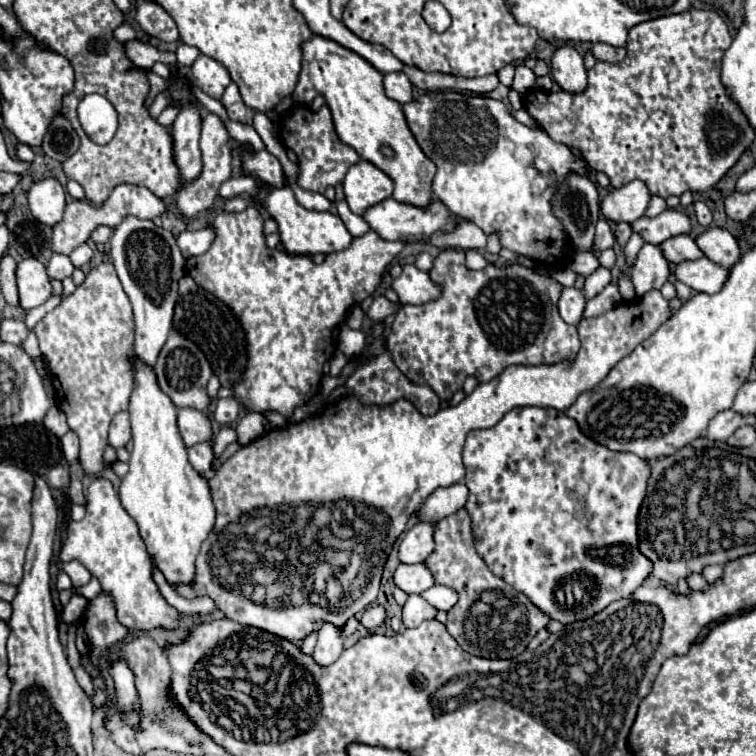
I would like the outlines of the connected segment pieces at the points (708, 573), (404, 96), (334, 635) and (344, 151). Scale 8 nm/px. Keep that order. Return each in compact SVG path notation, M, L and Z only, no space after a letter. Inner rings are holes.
M706 566L702 570L702 576L706 578L708 584L714 584L714 582L718 582L724 576L724 568L722 566Z
M404 72L384 74L384 90L386 90L388 98L392 98L400 104L406 104L412 100L412 82L408 80L408 76Z
M350 618L346 628L342 628L342 632L338 632L338 628L334 628L332 624L324 624L318 632L318 642L316 642L316 648L314 648L314 662L318 666L330 666L332 662L338 660L338 656L342 654L342 644L344 640L354 634L358 628L358 620L356 618Z
M324 104L318 112L308 106L292 106L286 114L282 114L278 122L278 136L284 148L292 150L298 156L298 186L310 192L320 192L328 186L336 186L344 180L350 166L360 162L360 156L354 148L342 144L336 136L330 108Z

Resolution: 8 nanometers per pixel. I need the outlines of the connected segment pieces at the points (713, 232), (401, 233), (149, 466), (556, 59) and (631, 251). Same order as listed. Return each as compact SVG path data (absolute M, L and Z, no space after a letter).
M724 228L706 230L704 234L700 234L696 238L696 244L698 244L698 248L702 248L706 258L710 258L712 262L726 266L726 268L732 268L742 256L736 238Z
M386 198L382 200L380 204L368 208L362 218L370 224L370 228L384 240L402 240L402 242L416 242L416 240L422 240L426 242L430 234L434 234L436 230L452 230L456 220L454 216L448 212L448 208L438 202L438 200L432 200L432 204L428 208L416 208L416 206L410 206L410 204L402 204L402 202L396 202L394 198Z
M134 362L136 388L130 398L132 422L132 452L130 472L122 478L120 502L124 510L138 524L140 536L152 556L156 568L164 574L166 582L176 588L180 584L194 584L196 556L202 540L214 526L214 504L208 480L194 472L188 462L186 446L176 426L176 406L158 388L154 370Z
M560 46L552 56L552 76L562 90L582 92L586 88L586 68L574 46Z
M634 232L634 234L630 236L630 240L628 240L626 248L624 248L624 254L626 254L626 262L628 262L628 264L632 264L632 262L634 262L634 256L640 252L642 244L644 244L644 238L642 238L642 236L638 236L638 234Z

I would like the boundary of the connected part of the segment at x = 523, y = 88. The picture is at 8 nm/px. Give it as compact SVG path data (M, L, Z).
M524 64L516 66L516 76L514 76L514 86L512 86L516 92L520 94L526 94L530 90L536 88L536 76L530 68L526 68Z

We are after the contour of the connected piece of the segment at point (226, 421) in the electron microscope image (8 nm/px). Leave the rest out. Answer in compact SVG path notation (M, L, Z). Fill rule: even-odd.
M222 398L218 400L218 406L216 406L216 412L214 412L214 420L222 426L230 426L236 422L238 418L238 402L234 398Z

